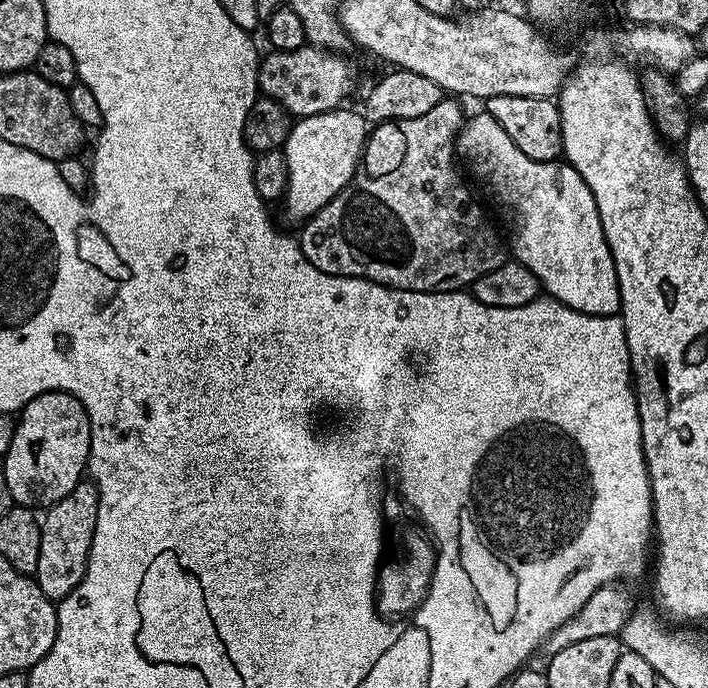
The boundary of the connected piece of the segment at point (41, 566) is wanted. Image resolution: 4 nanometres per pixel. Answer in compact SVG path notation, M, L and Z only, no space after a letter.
M81 482L43 513L40 522L42 550L38 554L36 585L46 599L53 602L65 600L82 582L88 565L90 546L94 538L94 526L98 522L98 490L91 482Z

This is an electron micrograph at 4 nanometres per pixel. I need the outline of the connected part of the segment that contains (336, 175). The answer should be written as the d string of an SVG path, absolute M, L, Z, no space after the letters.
M348 106L335 108L333 112L323 112L322 114L314 114L313 116L302 116L299 117L295 123L293 123L290 134L286 138L286 142L284 143L284 147L282 149L284 157L286 158L286 166L288 167L288 188L282 197L282 205L284 204L284 208L288 211L288 216L290 219L300 220L299 222L307 222L315 212L320 212L322 210L322 206L329 204L330 201L332 201L333 198L340 193L347 184L352 183L352 178L356 174L356 169L360 167L360 158L364 155L364 141L369 131L369 125L366 123L363 115L361 115L359 111L351 112L351 110L348 109Z

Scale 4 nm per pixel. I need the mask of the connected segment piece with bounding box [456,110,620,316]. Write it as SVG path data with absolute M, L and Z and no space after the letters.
M486 110L465 119L460 133L456 135L456 155L463 167L468 167L492 191L493 198L502 207L508 208L512 224L516 227L516 241L510 244L511 251L512 248L516 251L513 252L515 259L526 266L534 278L538 278L541 289L551 299L591 316L614 316L620 312L620 287L614 258L604 237L594 194L578 170L560 160L538 162L534 158L526 158L526 154L514 146L506 130L502 130L502 126L498 126Z

